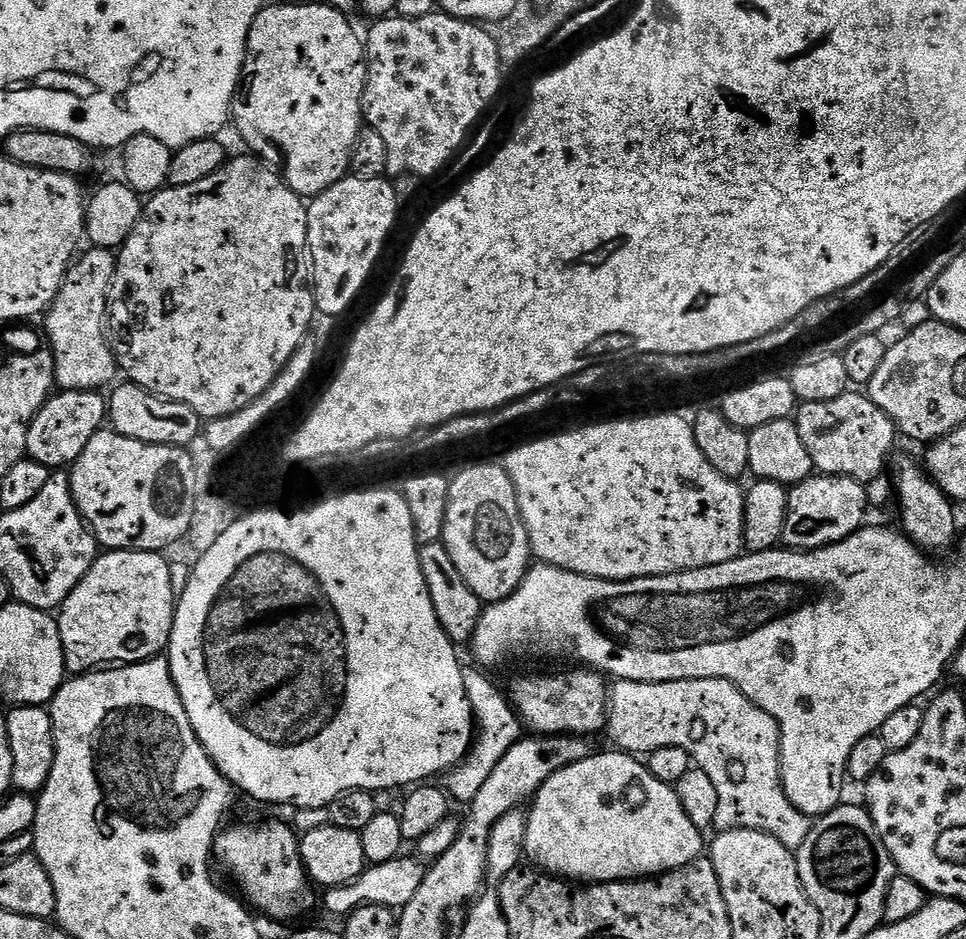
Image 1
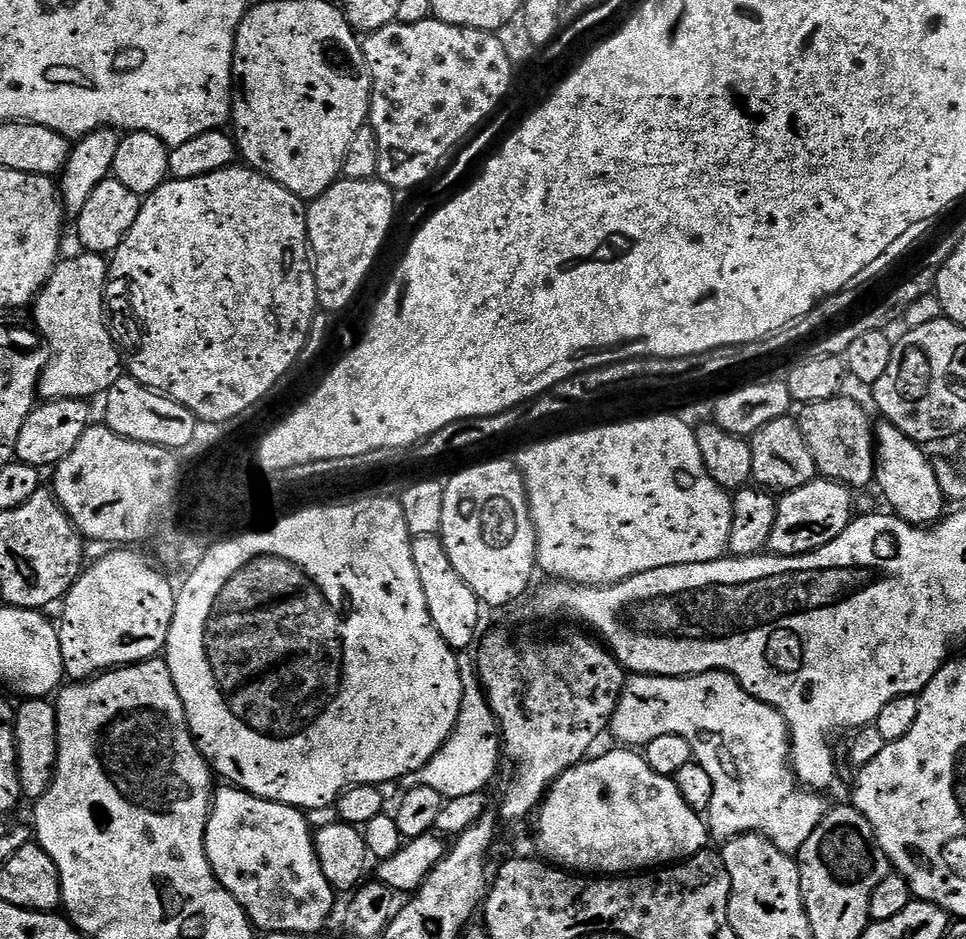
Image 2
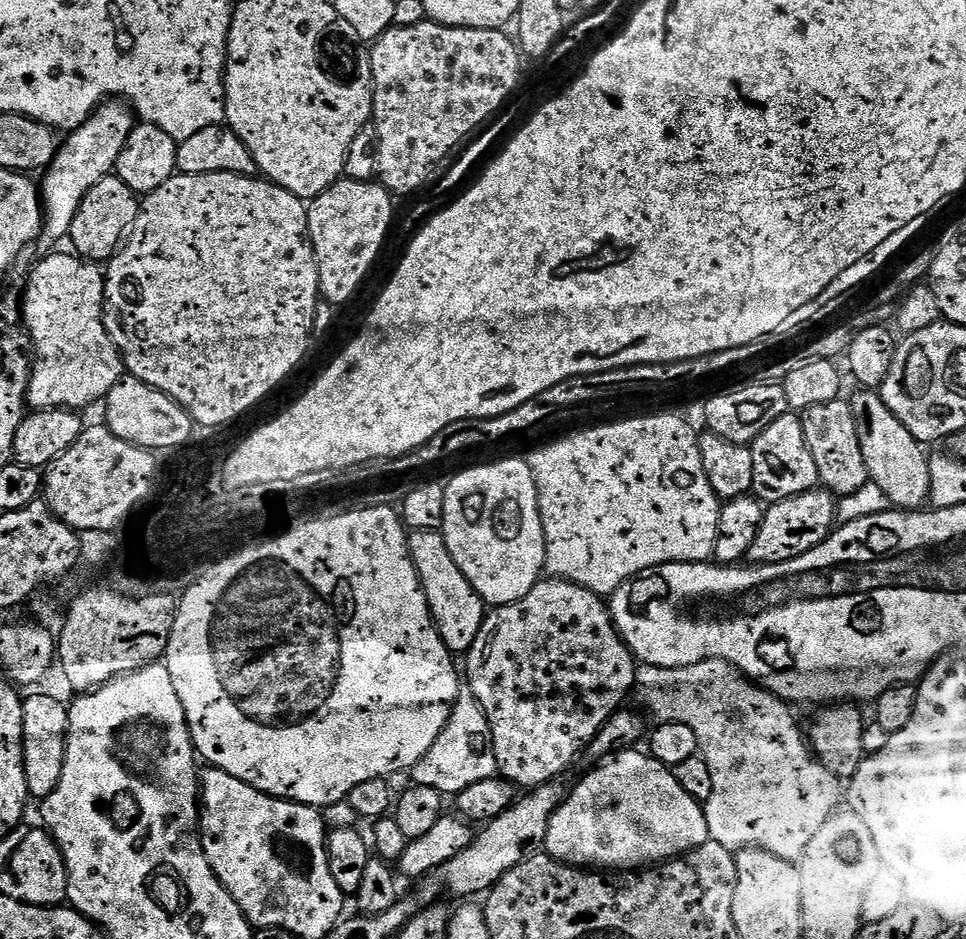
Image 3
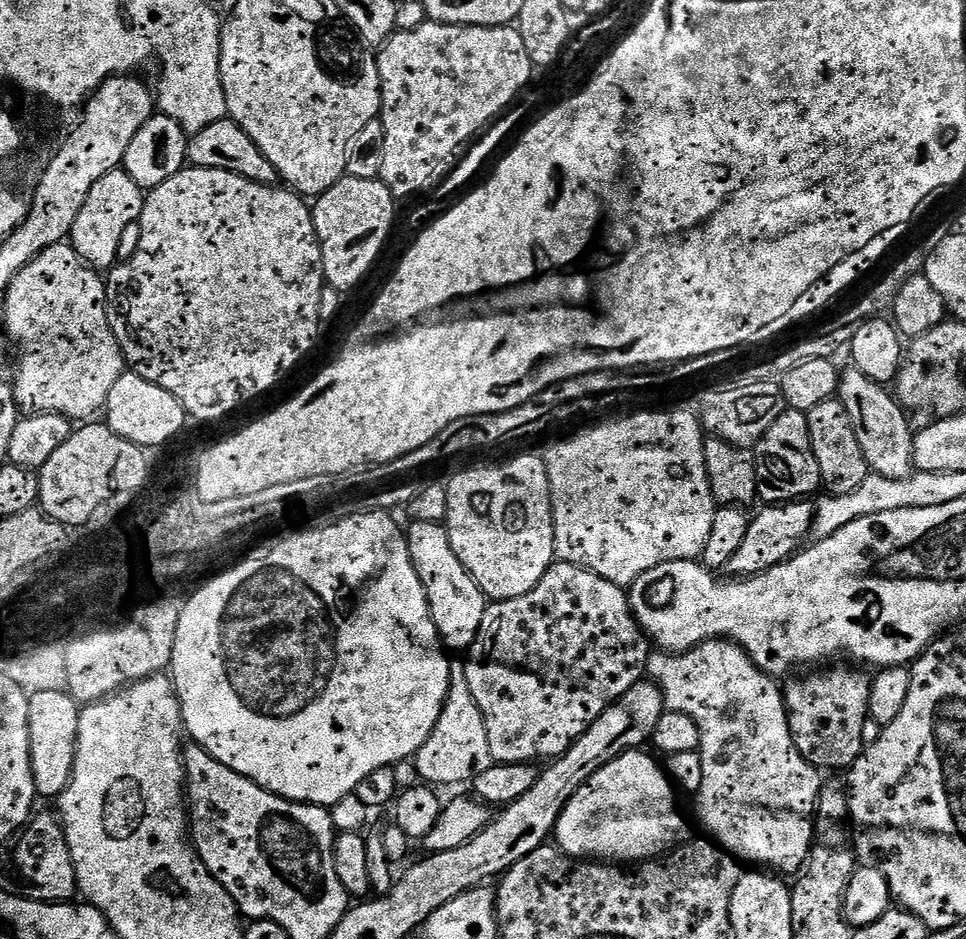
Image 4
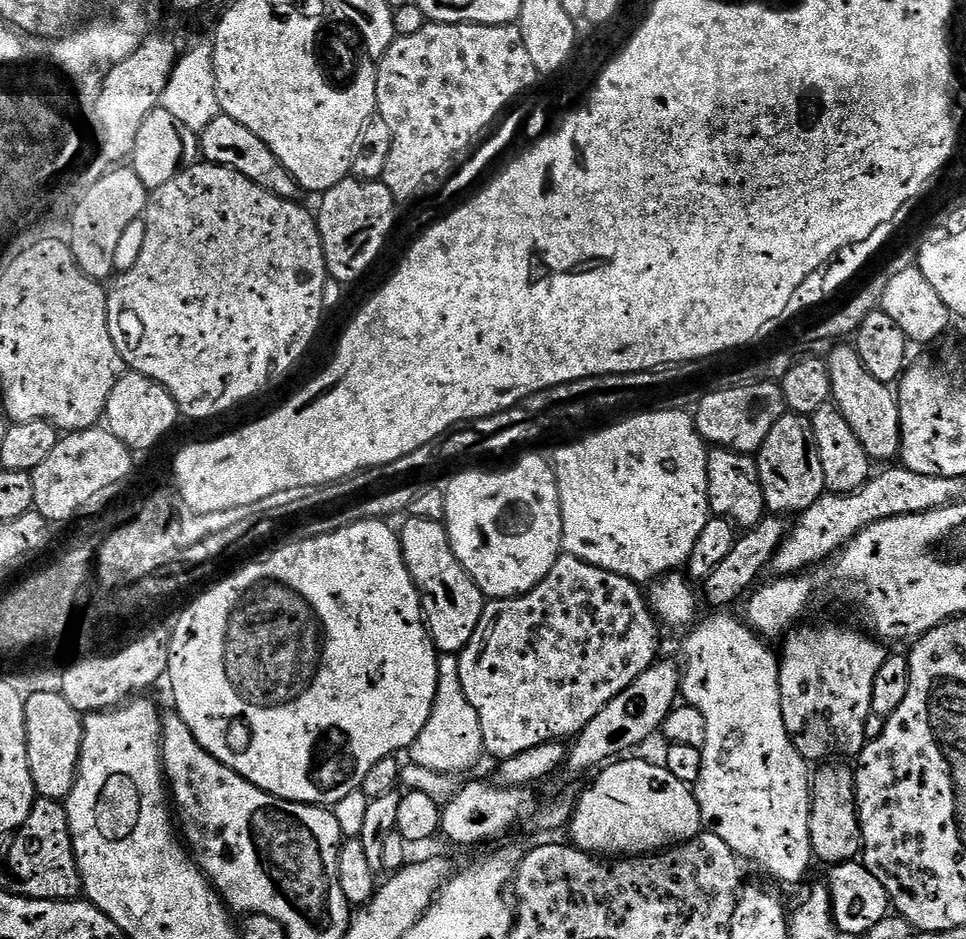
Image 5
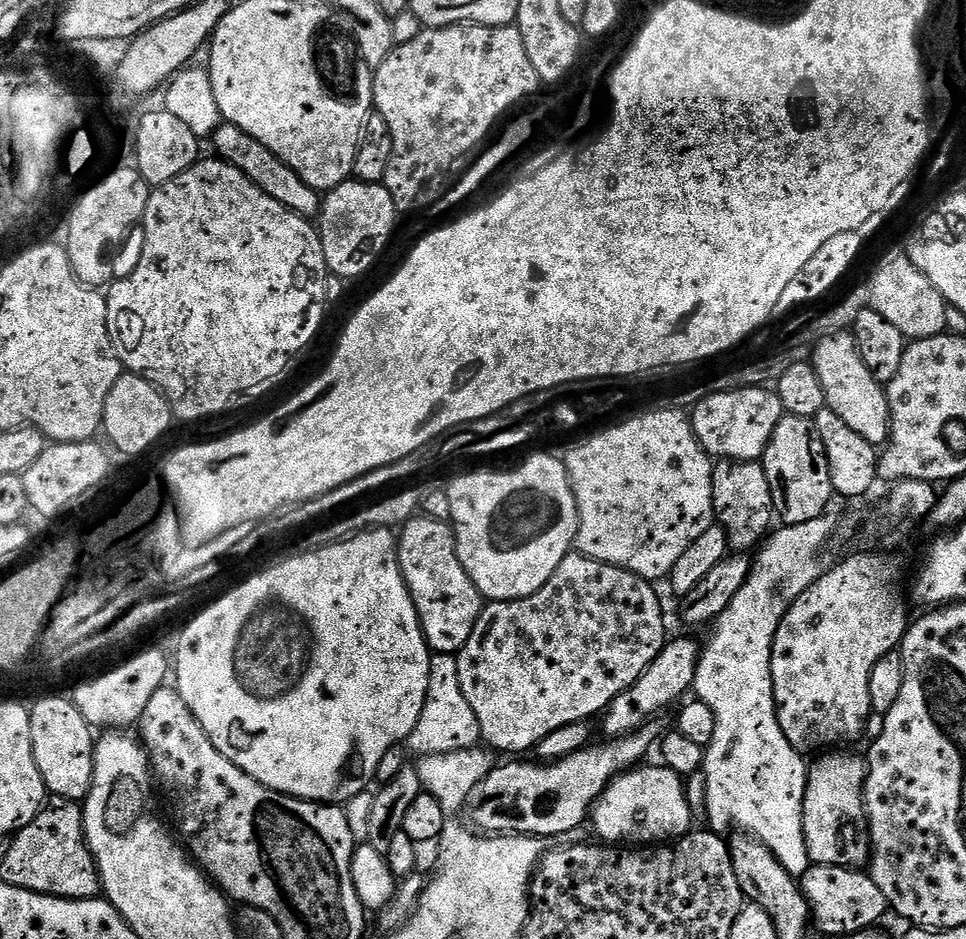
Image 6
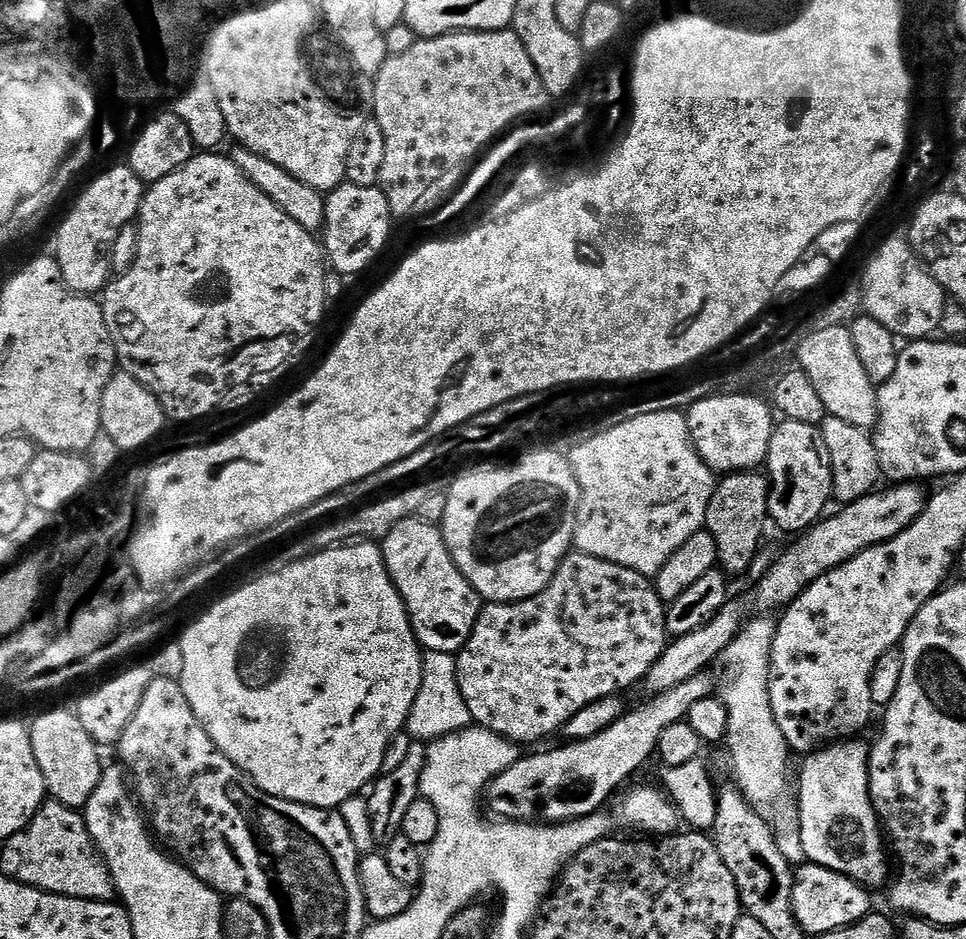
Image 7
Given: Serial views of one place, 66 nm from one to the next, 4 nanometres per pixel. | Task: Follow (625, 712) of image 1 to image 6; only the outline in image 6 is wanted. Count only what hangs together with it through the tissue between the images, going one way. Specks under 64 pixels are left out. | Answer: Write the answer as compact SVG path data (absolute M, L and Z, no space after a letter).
M768 612L768 620L740 620L740 624L728 624L728 632L707 637L708 645L703 645L696 667L694 696L710 706L710 710L714 710L716 730L714 738L706 745L702 775L687 777L686 787L693 810L700 810L703 804L708 807L707 827L711 831L724 834L733 824L741 833L761 840L792 876L802 878L810 867L804 837L804 799L810 764L802 753L794 750L790 742L786 742L786 734L782 734L782 726L778 726L774 682L770 670L774 634L777 630L776 612Z

